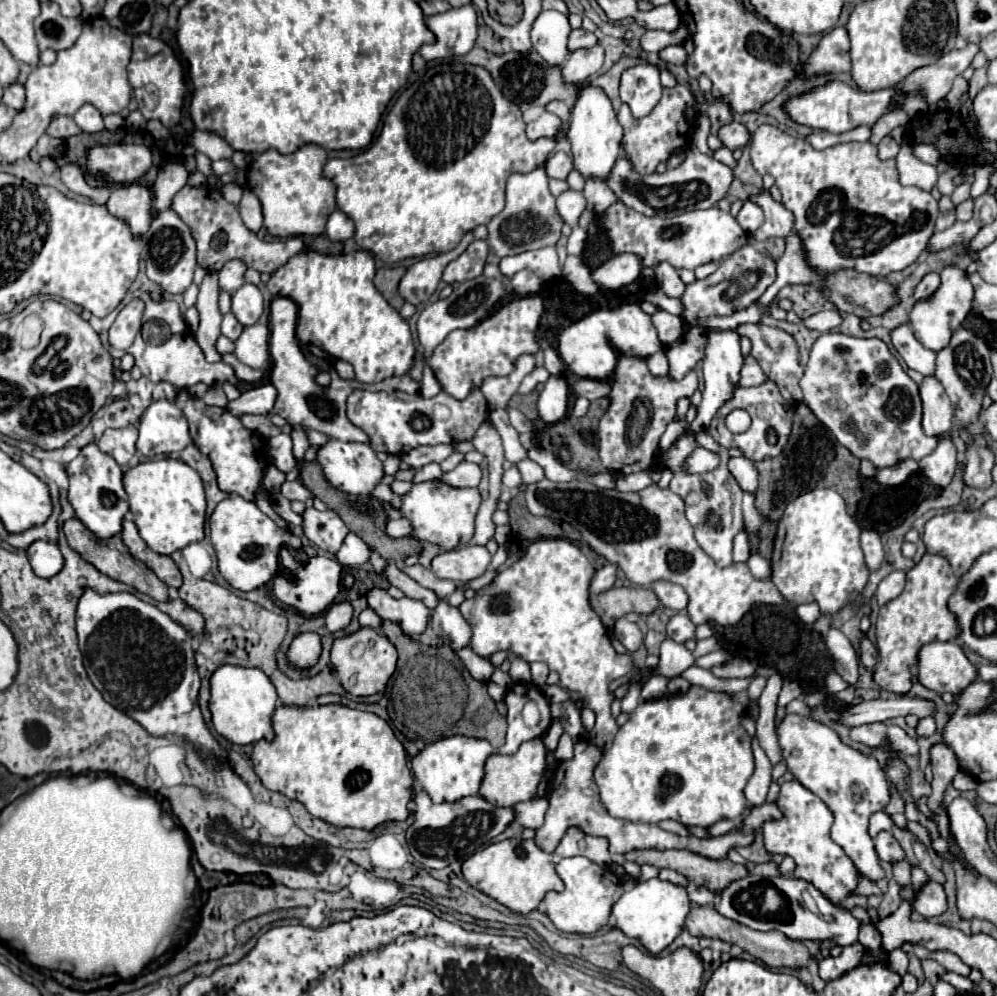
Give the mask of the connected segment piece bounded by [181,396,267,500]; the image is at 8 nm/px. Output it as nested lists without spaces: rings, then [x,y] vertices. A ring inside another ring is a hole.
[[[189,398],[183,406],[183,414],[189,420],[189,432],[195,446],[209,456],[213,468],[217,472],[217,482],[223,492],[239,494],[245,500],[253,500],[253,492],[265,474],[267,460],[267,444],[261,434],[247,430],[237,416],[233,416],[227,408],[211,408],[201,398]],[[217,412],[217,422],[211,414]]]

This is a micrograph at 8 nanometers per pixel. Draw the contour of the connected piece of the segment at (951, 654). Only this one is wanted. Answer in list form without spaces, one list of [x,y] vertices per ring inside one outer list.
[[[931,642],[917,654],[917,680],[939,694],[959,694],[977,680],[975,666],[965,658],[959,642]]]

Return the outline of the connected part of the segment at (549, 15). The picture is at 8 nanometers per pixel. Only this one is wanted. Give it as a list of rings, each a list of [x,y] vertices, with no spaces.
[[[543,10],[531,30],[531,42],[537,54],[549,64],[561,64],[567,50],[567,40],[571,34],[571,26],[565,14],[557,10]]]

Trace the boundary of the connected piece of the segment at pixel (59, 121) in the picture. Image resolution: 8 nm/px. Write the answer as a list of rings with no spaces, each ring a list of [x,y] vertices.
[[[55,116],[55,120],[51,120],[49,128],[47,128],[47,134],[53,136],[53,138],[71,138],[71,136],[77,136],[81,134],[83,130],[75,124],[75,120],[71,116]]]

